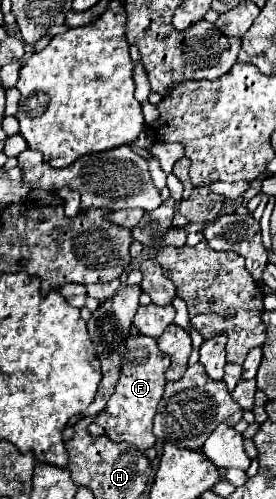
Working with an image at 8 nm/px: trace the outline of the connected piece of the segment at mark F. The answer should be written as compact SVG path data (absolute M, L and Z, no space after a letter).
M127 334L125 338L125 362L121 366L121 378L111 394L107 406L95 418L95 424L105 428L113 442L129 442L141 452L155 444L153 436L153 416L165 386L165 370L169 368L169 358L161 354L157 340L143 334Z

